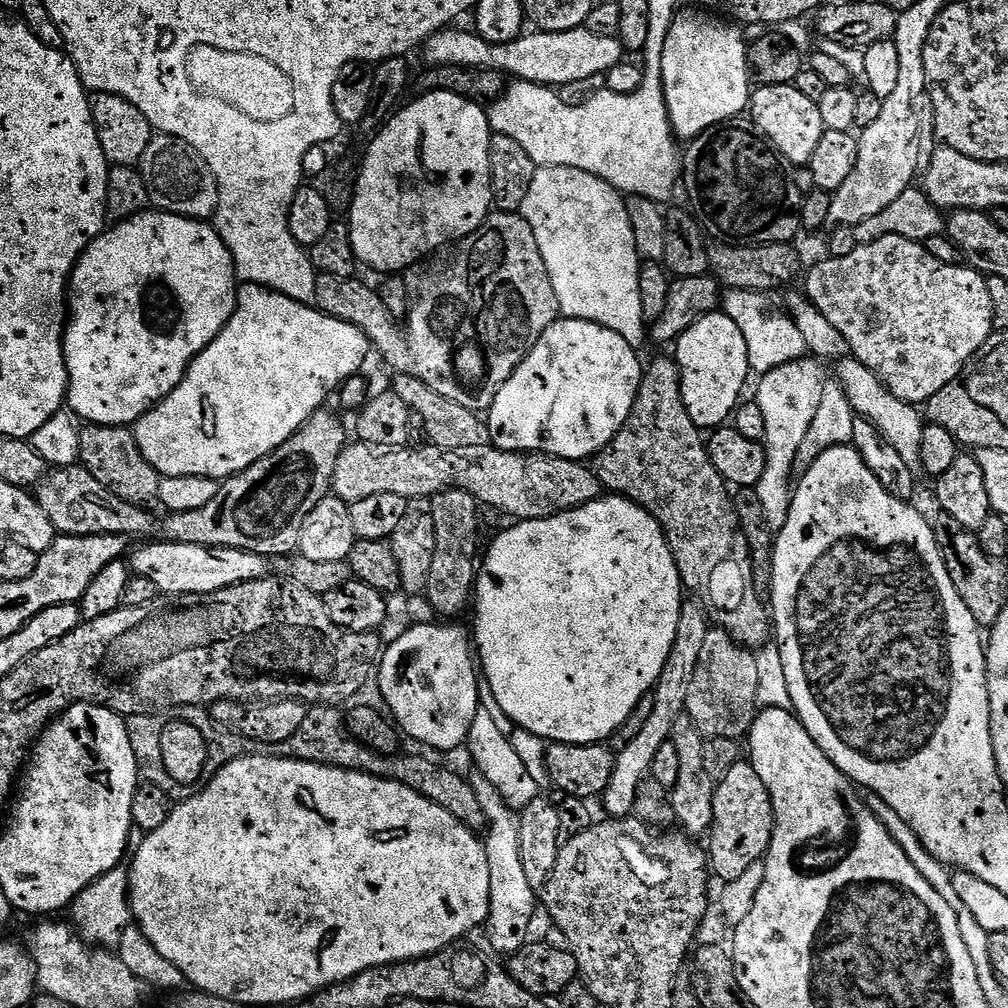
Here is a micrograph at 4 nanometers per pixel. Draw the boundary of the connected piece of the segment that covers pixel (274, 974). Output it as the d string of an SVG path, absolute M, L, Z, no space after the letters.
M241 756L241 757L240 757L240 759L239 759L239 760L232 760L232 761L231 761L231 762L229 762L229 763L228 763L228 765L227 765L227 766L226 766L226 767L225 767L225 768L224 768L224 769L222 769L222 771L221 771L221 772L220 772L220 773L218 773L218 774L217 774L217 776L215 776L215 778L214 778L214 779L213 779L213 780L210 780L210 781L207 781L207 783L205 783L205 784L204 784L204 785L203 785L203 786L204 786L204 787L205 787L205 788L204 788L204 789L202 789L202 790L201 790L201 792L199 792L199 791L197 791L197 792L196 792L196 793L195 793L195 794L194 794L194 795L192 795L192 797L190 797L190 798L189 798L189 799L188 799L188 800L181 800L181 801L179 801L179 803L177 803L177 804L176 804L176 805L175 805L175 807L173 807L173 808L172 808L172 809L171 809L171 812L170 812L170 814L169 814L169 816L168 816L168 817L167 817L167 818L166 818L166 822L163 822L163 823L162 823L162 826L159 826L159 827L158 827L158 828L157 828L157 829L155 829L155 830L154 830L154 831L152 831L152 832L149 832L149 833L147 833L147 835L145 835L145 838L144 838L144 841L143 841L143 842L142 842L142 846L138 846L138 847L136 847L136 848L134 848L134 855L136 855L136 857L134 857L134 858L133 858L133 859L132 859L132 858L131 858L131 860L130 860L130 865L131 865L131 868L130 868L130 870L129 870L129 888L128 888L128 891L129 891L129 893L130 893L130 899L131 899L131 910L132 910L132 919L133 919L133 921L134 921L134 924L135 924L135 927L138 927L138 928L140 928L140 929L141 929L141 930L142 930L142 934L146 934L146 938L150 938L150 942L154 942L154 950L158 950L158 954L162 954L162 958L166 958L166 959L168 959L168 960L169 960L169 961L170 961L170 962L174 962L174 966L178 966L178 970L182 970L182 974L183 974L183 975L184 975L184 978L185 978L185 981L187 981L187 983L188 983L188 984L189 984L189 985L191 985L191 984L192 984L192 985L191 985L191 987L192 987L192 988L193 988L193 989L196 989L196 990L199 990L199 991L201 991L201 992L205 992L205 993L206 993L206 994L210 994L210 995L211 995L211 996L217 996L217 997L218 997L218 998L222 998L222 999L223 999L223 1000L232 1000L232 1001L233 1001L233 1002L234 1002L234 1003L235 1003L235 1004L237 1004L237 1005L238 1005L238 1006L244 1006L244 1004L288 1004L288 1006L292 1006L292 1005L295 1005L295 1003L296 1003L296 1001L298 1001L298 1000L306 1000L306 999L308 999L308 997L310 997L310 996L314 996L314 995L316 995L316 993L318 993L318 992L320 992L320 991L321 991L321 990L322 990L322 989L324 989L324 988L329 988L329 987L330 987L330 986L331 986L331 985L332 985L332 984L341 984L341 983L342 983L342 982L346 982L346 981L347 981L347 980L352 980L352 979L354 979L354 978L355 978L355 976L357 976L357 975L358 975L358 974L362 974L362 973L363 973L363 972L365 972L365 971L366 971L366 970L370 970L370 969L371 969L371 968L384 968L384 967L385 967L385 966L386 966L386 965L388 965L388 964L397 964L397 963L398 963L398 962L402 962L402 961L403 961L403 960L420 960L420 959L422 959L422 958L423 958L423 957L424 957L424 956L429 956L429 955L430 955L430 954L434 954L434 953L435 953L435 952L437 952L437 951L438 951L438 950L442 950L442 949L443 949L443 948L445 948L445 947L446 947L446 946L450 946L450 945L451 945L451 944L454 944L454 943L457 943L457 942L460 942L460 941L463 941L463 940L464 940L464 939L465 939L465 937L467 937L467 936L464 936L464 935L466 935L466 934L467 934L467 932L472 932L472 931L474 931L474 930L475 930L475 928L476 928L476 927L478 927L478 926L479 926L479 924L480 924L480 927L481 927L481 925L483 925L483 924L484 924L484 923L485 923L485 921L487 921L487 919L488 919L488 911L489 911L489 910L490 910L490 896L491 896L491 894L490 894L490 863L488 863L488 862L487 862L487 850L486 850L486 848L485 848L485 845L484 845L484 844L483 844L483 843L482 843L482 840L481 840L481 837L480 837L480 836L479 836L479 835L477 835L477 833L476 833L476 832L475 832L475 831L473 831L473 829L471 829L471 828L468 828L468 827L467 827L467 826L466 826L466 825L464 825L464 824L463 824L463 823L462 823L462 822L458 822L458 818L454 818L454 814L450 814L450 810L442 810L442 806L438 806L438 805L437 805L437 804L435 804L435 802L433 802L433 801L432 801L432 800L428 800L428 799L427 799L427 798L425 798L425 796L423 796L423 795L422 795L422 794L418 794L418 793L417 793L417 792L415 792L415 791L414 791L414 790L410 790L410 789L409 789L409 788L407 788L407 787L406 787L406 786L405 786L405 784L399 784L399 783L398 783L398 782L394 782L394 781L393 781L393 780L383 780L383 779L382 779L382 778L381 778L381 777L380 777L380 776L371 776L371 775L370 775L370 774L368 774L368 773L366 773L366 772L355 772L355 771L354 771L354 770L348 770L348 769L345 769L345 768L335 768L335 767L334 767L334 766L326 766L326 765L325 765L325 764L315 764L315 763L314 763L314 762L306 762L306 761L305 761L305 760L283 760L283 759L282 759L282 758L278 758L278 757L277 757L277 756Z

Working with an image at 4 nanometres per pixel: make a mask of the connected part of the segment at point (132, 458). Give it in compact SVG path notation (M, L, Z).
M85 423L80 429L79 463L87 472L94 474L110 494L118 494L118 498L126 498L126 502L152 506L159 501L162 477L150 462L146 462L131 427Z

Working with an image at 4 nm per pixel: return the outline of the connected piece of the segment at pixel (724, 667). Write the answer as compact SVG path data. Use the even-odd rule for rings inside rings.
M709 627L702 655L694 670L686 698L686 714L706 738L730 738L739 741L747 737L756 721L758 705L758 662L756 652L732 640L726 629Z

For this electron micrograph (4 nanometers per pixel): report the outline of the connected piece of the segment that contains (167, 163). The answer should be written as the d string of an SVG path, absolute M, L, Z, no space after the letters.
M155 135L142 161L142 174L148 184L149 199L161 211L192 220L207 221L217 210L218 188L205 160L185 140L176 136Z

